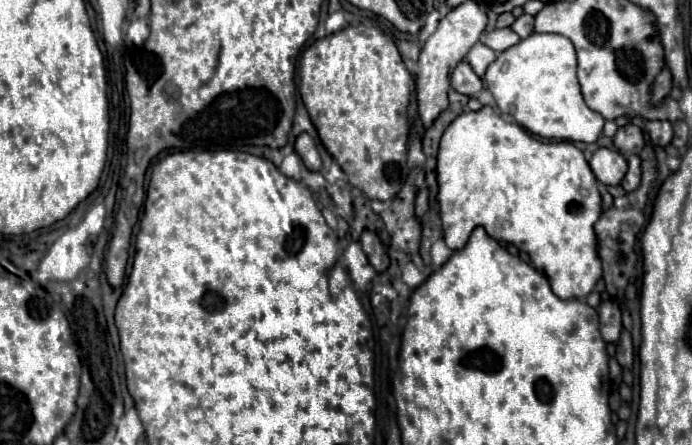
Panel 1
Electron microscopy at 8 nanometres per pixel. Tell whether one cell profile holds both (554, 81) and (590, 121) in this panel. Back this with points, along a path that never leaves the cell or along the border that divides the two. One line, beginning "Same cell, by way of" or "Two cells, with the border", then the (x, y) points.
Same cell, by way of (564, 112)

